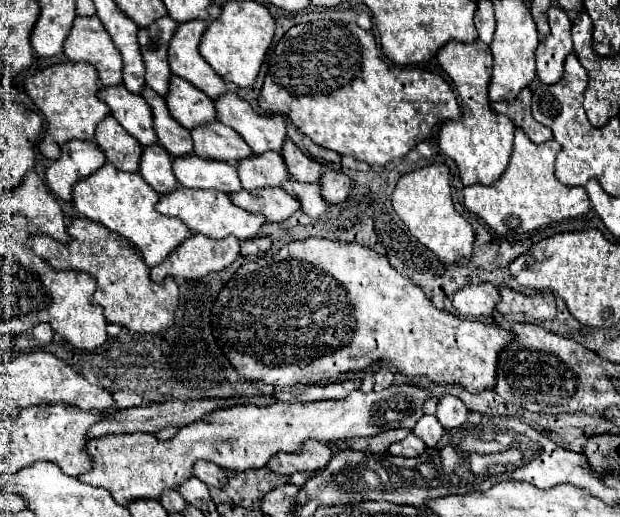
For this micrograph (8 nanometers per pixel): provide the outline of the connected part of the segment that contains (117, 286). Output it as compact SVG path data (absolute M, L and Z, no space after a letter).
M75 219L67 227L73 237L71 243L63 245L47 235L35 235L27 239L27 245L43 257L55 271L79 271L89 273L97 281L97 291L93 303L105 309L107 323L117 323L131 333L165 333L175 321L175 309L179 303L179 287L173 277L157 285L149 277L149 267L145 265L139 251L123 239L119 233L105 229L103 225L87 219Z

